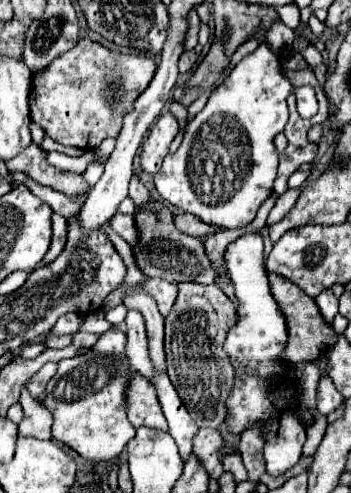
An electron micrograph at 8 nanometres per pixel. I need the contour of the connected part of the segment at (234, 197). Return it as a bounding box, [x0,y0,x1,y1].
[154,43,292,229]

